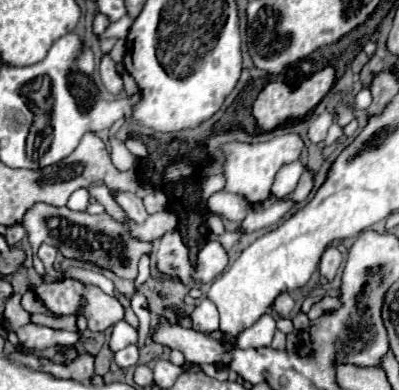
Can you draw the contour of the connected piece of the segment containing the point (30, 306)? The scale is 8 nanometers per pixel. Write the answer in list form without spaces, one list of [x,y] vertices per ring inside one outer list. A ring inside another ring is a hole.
[[[26,292],[26,294],[22,296],[22,306],[24,306],[30,314],[34,314],[34,312],[42,312],[42,314],[52,316],[52,314],[46,310],[46,306],[36,298],[36,294],[34,294],[34,292]]]

